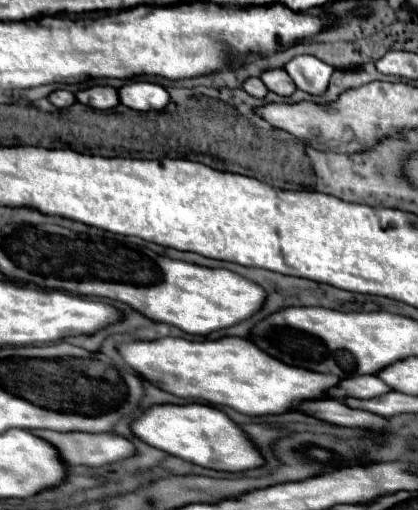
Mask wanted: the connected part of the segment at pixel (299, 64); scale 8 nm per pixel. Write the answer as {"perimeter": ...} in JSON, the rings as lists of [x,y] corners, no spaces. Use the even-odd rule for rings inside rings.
{"perimeter":[[[299,55],[285,65],[285,71],[301,91],[321,95],[327,91],[333,67],[313,55]]]}

